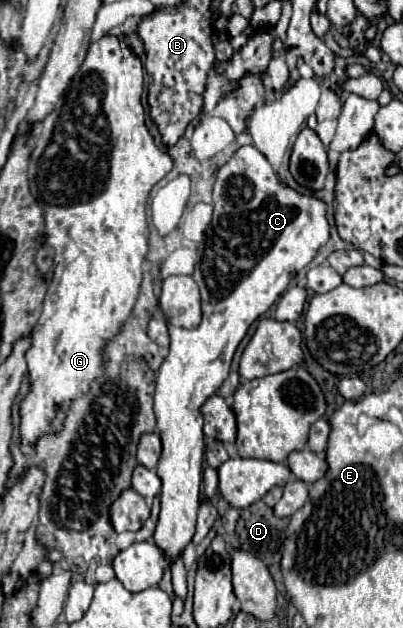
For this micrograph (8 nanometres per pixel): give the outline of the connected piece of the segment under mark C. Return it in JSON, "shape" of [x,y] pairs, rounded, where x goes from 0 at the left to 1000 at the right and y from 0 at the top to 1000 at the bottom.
{"shape":[[[596,234],[581,250],[541,269],[531,346],[511,365],[511,381],[491,390],[491,419],[476,435],[501,470],[501,514],[481,524],[442,524],[417,514],[422,559],[387,604],[382,658],[392,670],[387,686],[402,699],[387,753],[402,766],[402,811],[382,861],[417,896],[452,884],[486,846],[506,734],[506,670],[496,667],[496,645],[531,629],[566,600],[576,565],[615,521],[640,502],[665,495],[710,463],[720,444],[784,409],[784,400],[814,381],[809,323],[695,291],[665,253],[635,234]]]}

